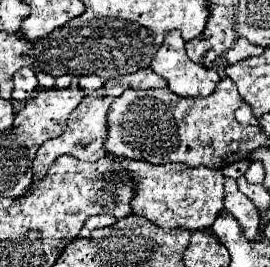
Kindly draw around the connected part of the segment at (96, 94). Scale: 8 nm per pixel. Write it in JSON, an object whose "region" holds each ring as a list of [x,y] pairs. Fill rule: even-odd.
{"region":[[[147,67],[147,69],[139,69],[131,75],[121,75],[117,79],[107,79],[105,85],[97,91],[93,91],[91,95],[83,97],[81,103],[73,109],[73,113],[69,115],[69,123],[67,123],[67,129],[63,131],[63,135],[55,137],[55,139],[49,139],[45,141],[35,159],[33,159],[33,181],[41,181],[45,177],[45,171],[53,165],[53,161],[61,155],[73,155],[81,161],[97,161],[99,157],[105,155],[105,147],[103,147],[103,139],[107,137],[107,121],[105,121],[105,115],[107,115],[107,109],[111,105],[111,101],[121,95],[121,89],[157,89],[157,87],[167,87],[167,81],[163,77],[157,77],[157,73]]]}

